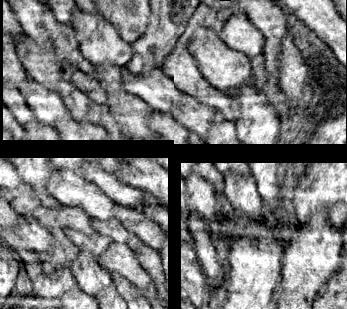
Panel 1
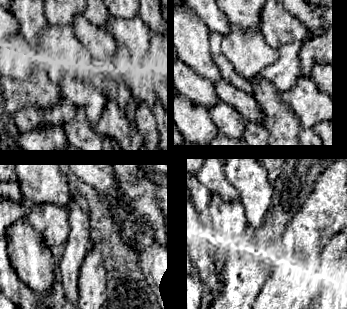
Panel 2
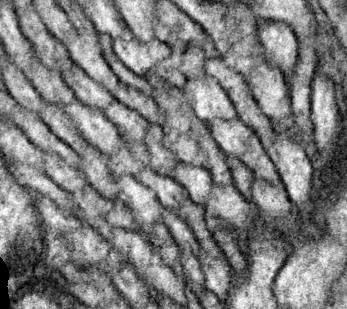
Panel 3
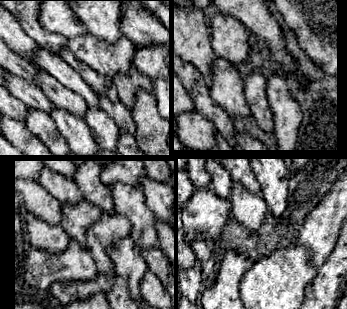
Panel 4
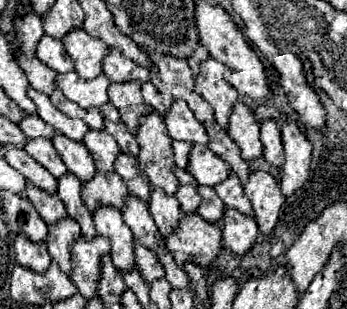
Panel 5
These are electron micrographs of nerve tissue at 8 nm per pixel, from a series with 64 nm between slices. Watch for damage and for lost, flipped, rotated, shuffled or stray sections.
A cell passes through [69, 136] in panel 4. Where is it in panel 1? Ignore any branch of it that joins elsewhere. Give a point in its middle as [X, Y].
[48, 106]

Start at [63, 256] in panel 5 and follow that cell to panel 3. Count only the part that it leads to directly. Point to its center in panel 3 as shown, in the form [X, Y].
[88, 206]

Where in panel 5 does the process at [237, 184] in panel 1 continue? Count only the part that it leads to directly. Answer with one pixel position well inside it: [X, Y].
[240, 234]

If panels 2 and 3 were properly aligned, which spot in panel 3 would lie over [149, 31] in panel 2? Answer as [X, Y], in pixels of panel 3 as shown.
[208, 174]

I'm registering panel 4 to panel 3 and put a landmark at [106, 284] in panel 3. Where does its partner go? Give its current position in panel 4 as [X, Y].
[93, 295]

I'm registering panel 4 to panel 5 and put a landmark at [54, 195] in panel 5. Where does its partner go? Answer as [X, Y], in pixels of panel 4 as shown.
[77, 186]

